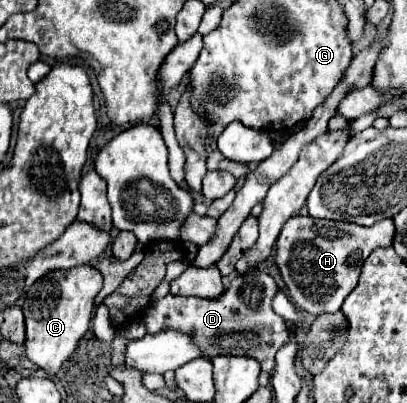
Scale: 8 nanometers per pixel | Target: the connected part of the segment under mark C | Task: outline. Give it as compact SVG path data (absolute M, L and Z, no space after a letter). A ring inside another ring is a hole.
M74 266L70 270L52 270L30 286L22 312L26 318L26 356L42 370L56 374L58 368L74 352L78 340L86 334L94 298L102 288L102 274L92 266Z

